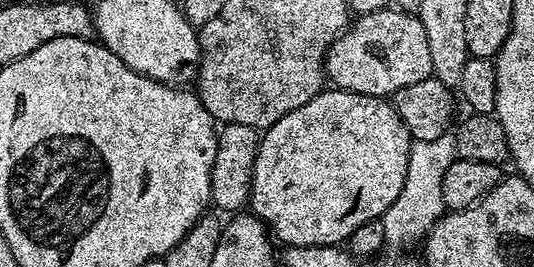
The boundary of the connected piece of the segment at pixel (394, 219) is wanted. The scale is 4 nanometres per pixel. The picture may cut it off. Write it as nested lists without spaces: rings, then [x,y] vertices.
[[[451,132],[443,133],[438,139],[413,141],[410,159],[406,163],[406,183],[402,183],[398,199],[390,203],[382,218],[384,239],[389,246],[423,242],[431,229],[440,222],[446,212],[442,199],[442,179],[454,160],[457,160],[456,139]]]

